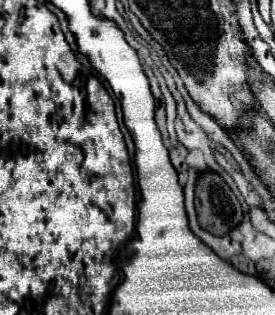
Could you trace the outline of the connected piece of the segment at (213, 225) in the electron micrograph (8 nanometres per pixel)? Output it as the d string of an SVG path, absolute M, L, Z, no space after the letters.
M203 172L197 182L195 208L203 230L225 236L243 222L243 210L231 188L215 172Z

